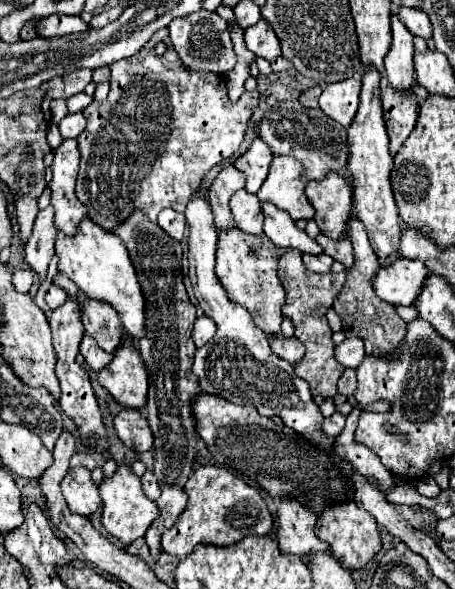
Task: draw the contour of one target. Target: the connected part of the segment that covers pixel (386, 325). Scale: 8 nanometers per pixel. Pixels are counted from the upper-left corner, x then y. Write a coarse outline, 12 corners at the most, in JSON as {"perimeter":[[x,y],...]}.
{"perimeter":[[361,220],[347,222],[355,262],[333,302],[345,336],[391,354],[405,320],[377,298],[377,256]]}

